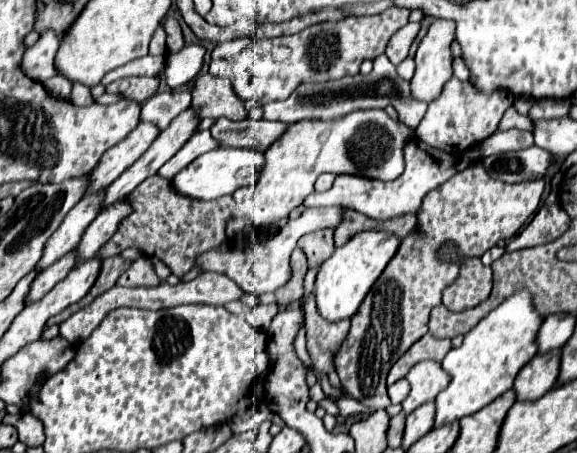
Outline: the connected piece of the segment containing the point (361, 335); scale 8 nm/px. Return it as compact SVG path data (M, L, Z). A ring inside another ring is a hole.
M480 163L456 173L452 179L442 183L438 189L432 189L424 201L422 209L418 213L418 231L410 233L398 247L392 261L386 265L384 273L380 275L380 281L372 285L368 297L364 299L364 305L356 311L352 317L352 327L342 343L338 355L336 355L336 373L346 389L346 393L354 399L358 399L362 405L366 405L370 411L386 409L390 405L390 397L386 391L386 375L390 367L398 361L398 357L405 353L422 335L428 331L428 315L432 307L442 305L442 291L452 285L458 279L458 265L454 261L438 261L436 259L436 247L440 247L444 241L454 241L464 255L482 255L490 247L494 247L500 239L514 237L520 227L528 221L528 217L538 209L540 197L544 191L544 181L522 181L522 183L502 183L496 179L490 179Z

